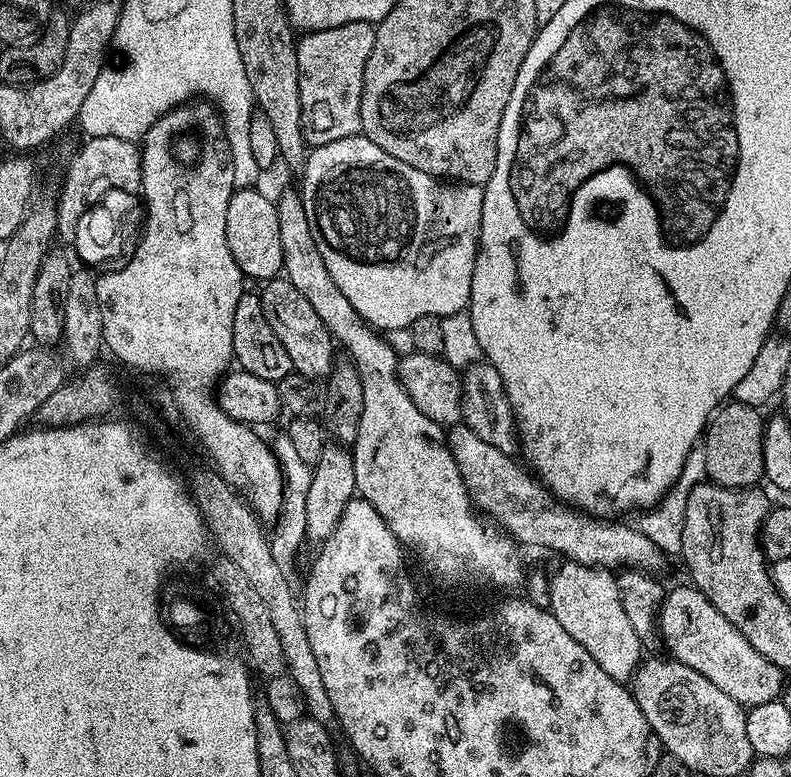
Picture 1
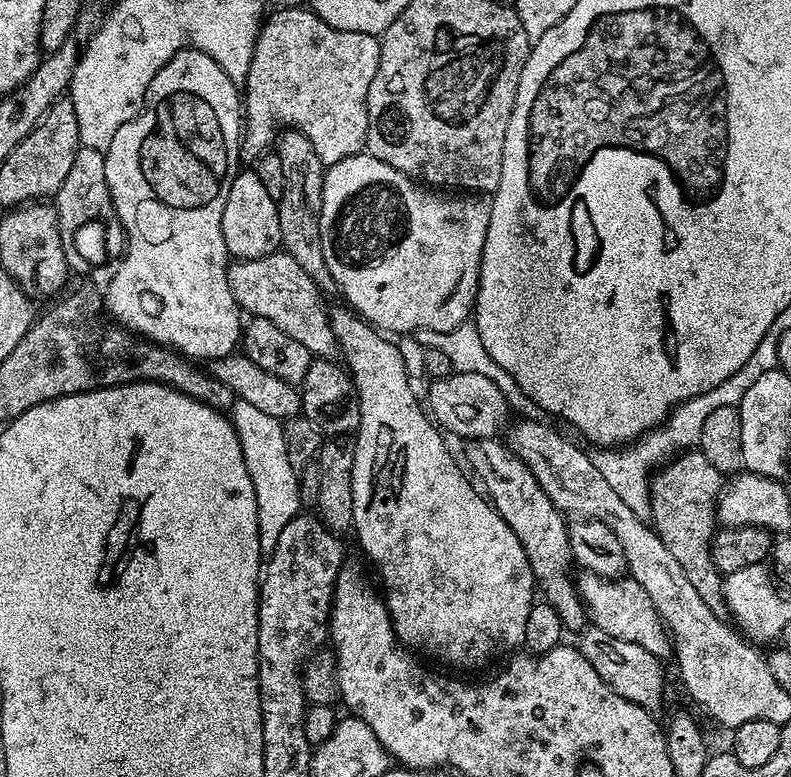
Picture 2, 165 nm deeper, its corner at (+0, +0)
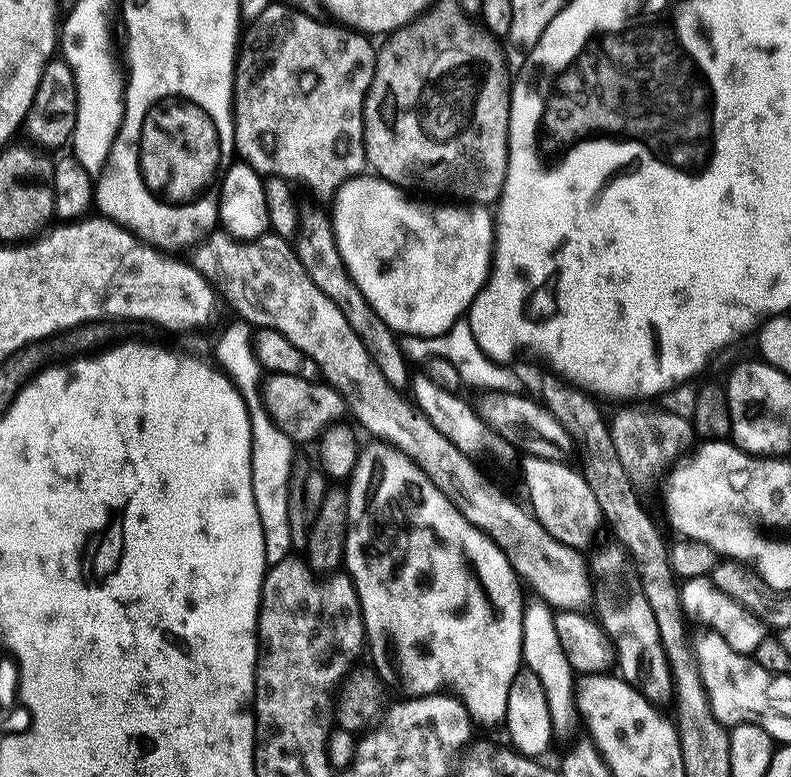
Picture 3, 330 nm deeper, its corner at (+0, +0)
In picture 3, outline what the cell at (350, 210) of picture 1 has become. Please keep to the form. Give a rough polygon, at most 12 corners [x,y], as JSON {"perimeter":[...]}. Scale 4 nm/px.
{"perimeter":[[335,189],[348,277],[388,327],[441,336],[494,260],[487,207]]}

